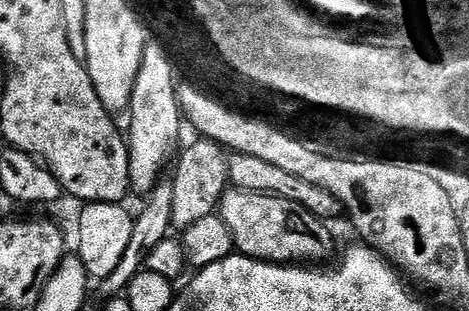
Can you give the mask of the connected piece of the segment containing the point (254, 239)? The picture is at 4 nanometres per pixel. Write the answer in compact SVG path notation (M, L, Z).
M231 187L224 191L217 213L231 231L234 248L242 256L273 264L319 263L331 251L329 227L290 200Z

